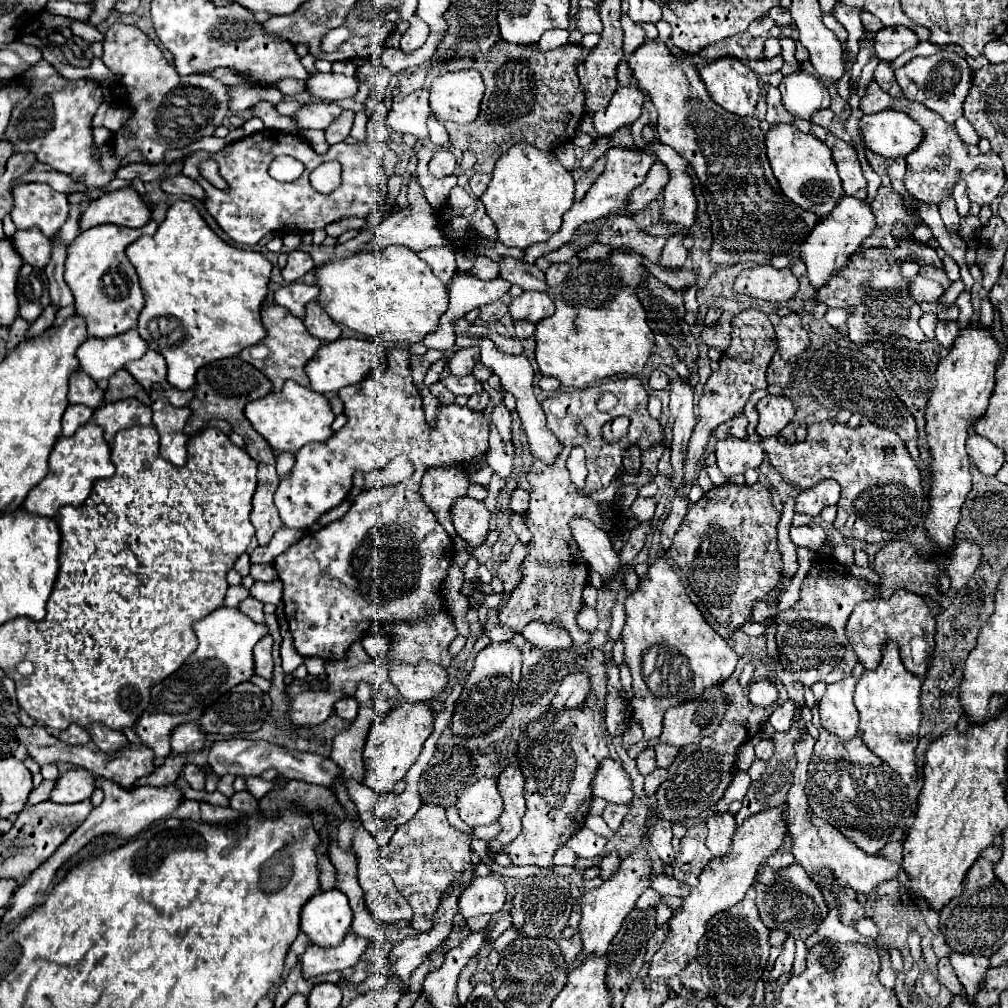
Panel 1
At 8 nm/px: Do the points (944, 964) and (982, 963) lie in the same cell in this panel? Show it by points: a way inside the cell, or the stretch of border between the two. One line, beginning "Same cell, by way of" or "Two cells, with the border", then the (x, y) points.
Two cells, with the border (948, 957), (950, 959), (952, 968), (954, 968), (955, 970), (958, 980), (960, 980), (960, 982), (962, 983), (964, 994)

